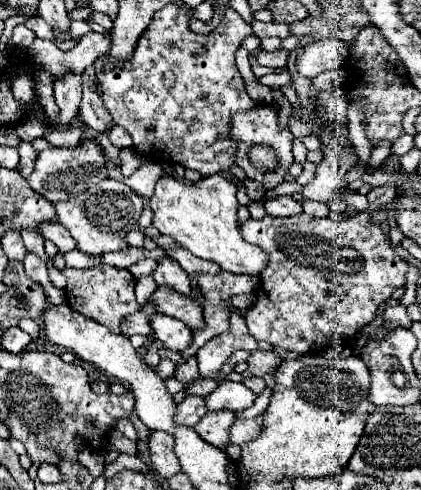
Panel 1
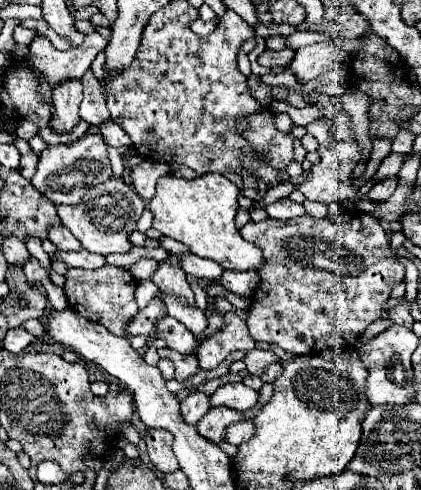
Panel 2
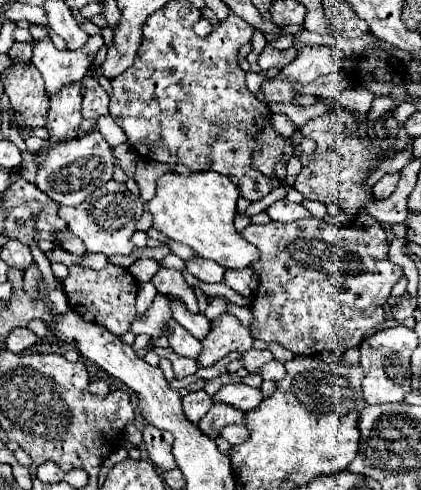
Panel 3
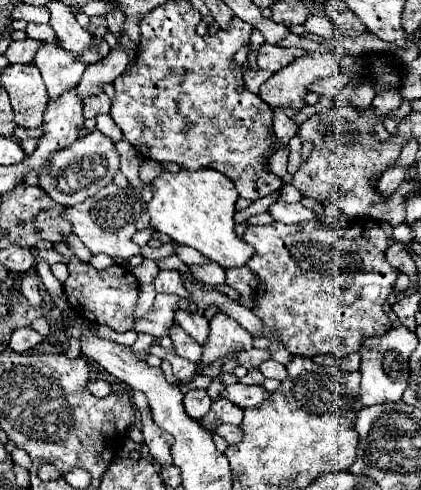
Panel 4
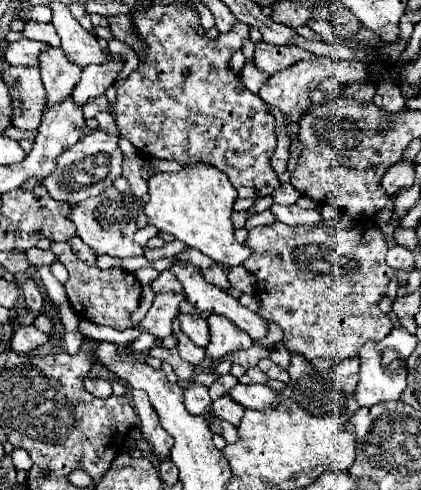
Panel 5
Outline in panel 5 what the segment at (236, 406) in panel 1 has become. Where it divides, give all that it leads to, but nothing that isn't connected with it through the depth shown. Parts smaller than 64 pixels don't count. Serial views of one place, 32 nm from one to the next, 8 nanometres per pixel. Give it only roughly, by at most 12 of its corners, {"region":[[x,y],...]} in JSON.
{"region":[[236,384],[230,398],[244,408],[278,406],[278,392],[266,384]]}

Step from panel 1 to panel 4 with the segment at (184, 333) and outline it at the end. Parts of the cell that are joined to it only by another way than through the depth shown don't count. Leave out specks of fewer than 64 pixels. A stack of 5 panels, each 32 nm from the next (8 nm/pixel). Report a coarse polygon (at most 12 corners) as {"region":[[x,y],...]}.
{"region":[[172,326],[170,338],[182,358],[200,364],[202,346],[180,326]]}

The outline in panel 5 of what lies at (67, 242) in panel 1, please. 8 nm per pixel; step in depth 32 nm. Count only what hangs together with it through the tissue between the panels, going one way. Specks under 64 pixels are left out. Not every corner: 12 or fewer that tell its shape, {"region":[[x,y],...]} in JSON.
{"region":[[78,236],[68,244],[84,264],[96,266],[94,250]]}

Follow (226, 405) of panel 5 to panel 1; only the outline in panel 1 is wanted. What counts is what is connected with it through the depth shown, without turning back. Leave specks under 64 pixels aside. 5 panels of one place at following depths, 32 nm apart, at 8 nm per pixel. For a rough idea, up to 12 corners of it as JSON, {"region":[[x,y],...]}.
{"region":[[206,412],[194,426],[212,446],[228,444],[228,428],[234,412]]}

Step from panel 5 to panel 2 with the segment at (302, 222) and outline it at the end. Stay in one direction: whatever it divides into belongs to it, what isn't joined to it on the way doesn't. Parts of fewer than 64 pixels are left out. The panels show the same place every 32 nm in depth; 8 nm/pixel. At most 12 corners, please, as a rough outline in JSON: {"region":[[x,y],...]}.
{"region":[[288,198],[270,204],[268,216],[292,220],[306,216],[304,206]]}

